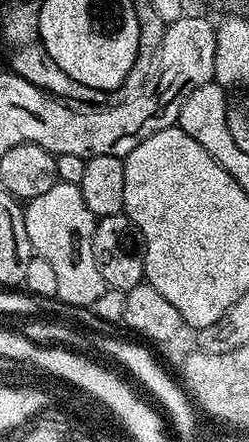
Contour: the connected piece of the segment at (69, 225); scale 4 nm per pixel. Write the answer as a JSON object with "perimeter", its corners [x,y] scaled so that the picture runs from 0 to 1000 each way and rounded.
{"perimeter":[[[229,407],[217,425],[169,434],[169,443],[108,450],[96,466],[104,534],[120,534],[141,581],[185,588],[201,609],[225,618],[233,661],[225,674],[273,692],[365,697],[410,670],[422,643],[394,597],[378,597],[369,536],[390,491],[345,471],[317,421]]]}

